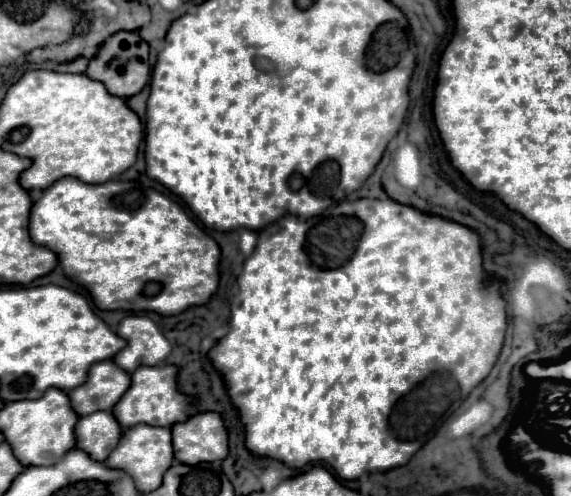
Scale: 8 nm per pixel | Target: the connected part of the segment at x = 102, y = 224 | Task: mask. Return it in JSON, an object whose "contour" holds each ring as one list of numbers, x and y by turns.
{"contour":[[65,177,65,179,59,179,55,185,51,185,49,189,43,191,43,197,37,199,33,203,33,209,31,209,31,225,29,225,29,231,31,231,31,239,37,243,37,245,43,245,43,247,49,247,51,251,57,253,59,257,59,265,63,267,63,271,75,279,77,283,81,283,83,287,87,287,87,291,91,293,93,301,95,301,95,307,97,309,103,309,103,311,117,311,117,309,123,309,123,311,155,311,155,313,161,313,161,315,177,315,177,313,183,313,185,309,189,307,197,307,197,305,205,305,211,301,211,297,217,293,219,289,219,259,221,259,221,249,217,245,217,241,213,237,209,237,187,213,185,209,173,201,171,197,159,193,157,189,147,189,147,187,141,187,139,183,127,183,127,181,107,181,107,183,101,183,101,185,87,185,87,183,81,183,79,179,75,177]]}

